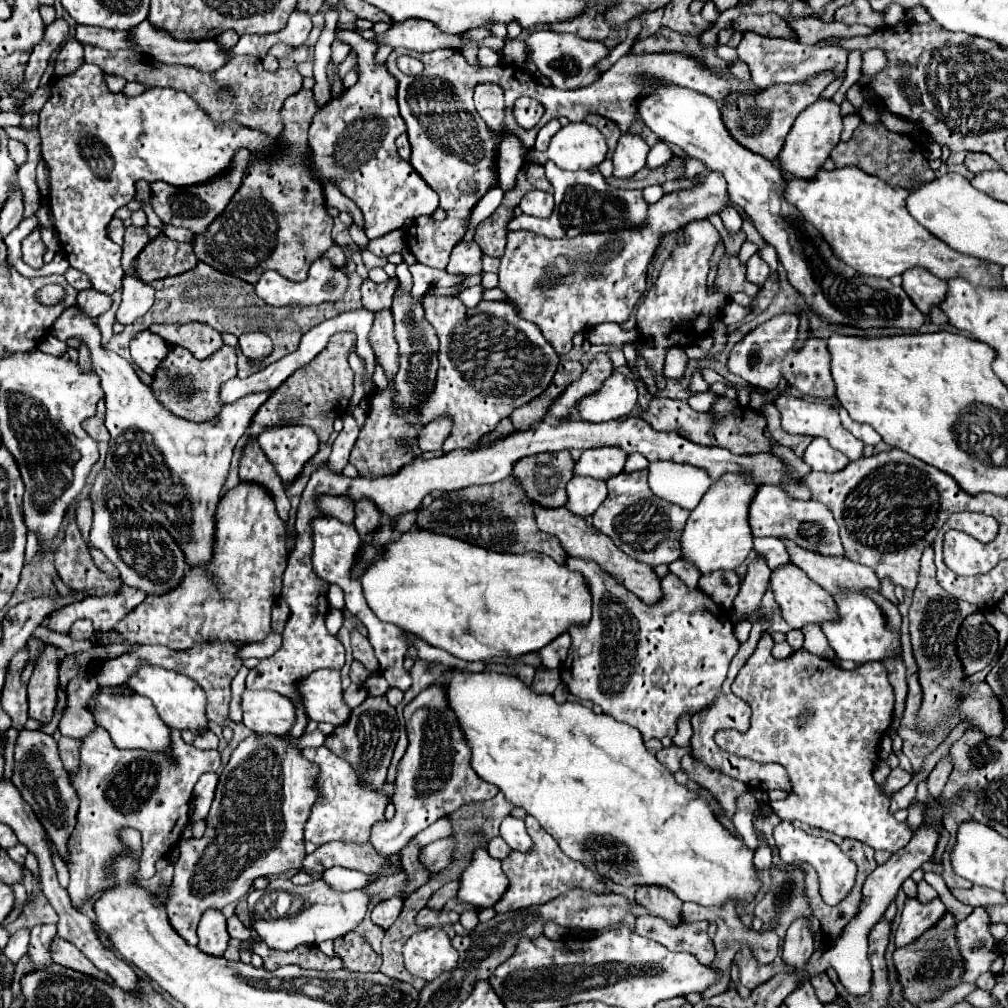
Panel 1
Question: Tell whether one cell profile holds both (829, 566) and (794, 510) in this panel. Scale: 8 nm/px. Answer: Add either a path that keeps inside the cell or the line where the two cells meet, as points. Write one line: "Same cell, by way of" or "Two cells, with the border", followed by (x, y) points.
Two cells, with the border (781, 538), (791, 539), (791, 542), (796, 543), (796, 545), (804, 547), (804, 549), (810, 551), (815, 551), (816, 553), (822, 555), (843, 556)

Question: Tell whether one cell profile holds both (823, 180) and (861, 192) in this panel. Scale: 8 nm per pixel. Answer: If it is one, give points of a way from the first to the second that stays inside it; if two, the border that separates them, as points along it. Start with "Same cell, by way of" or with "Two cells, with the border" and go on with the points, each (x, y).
Same cell, by way of (843, 189)

